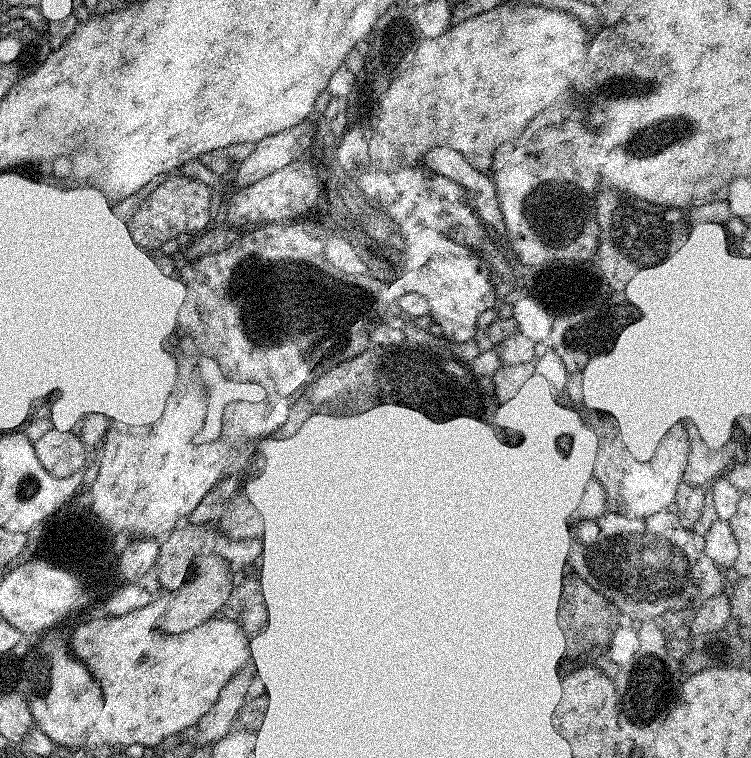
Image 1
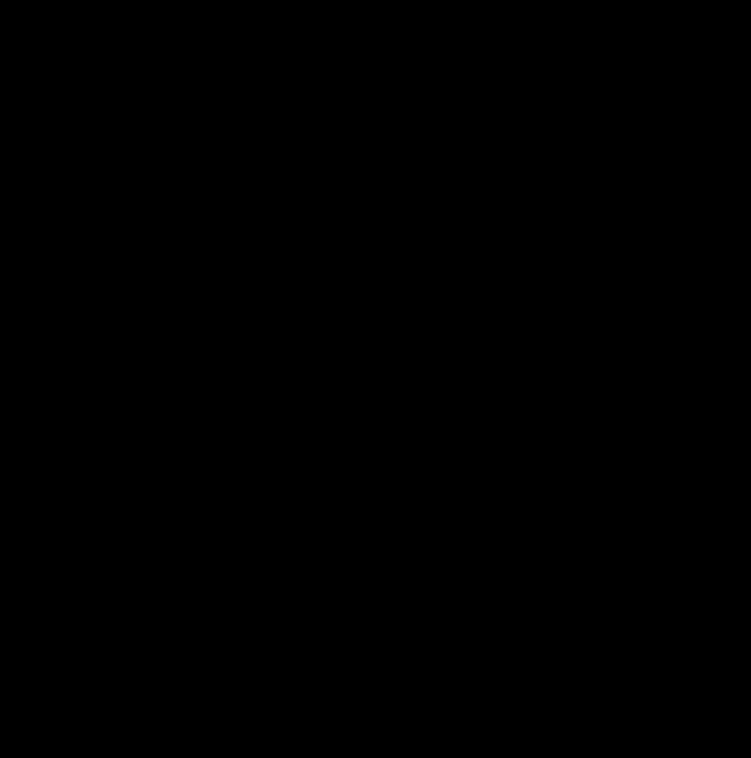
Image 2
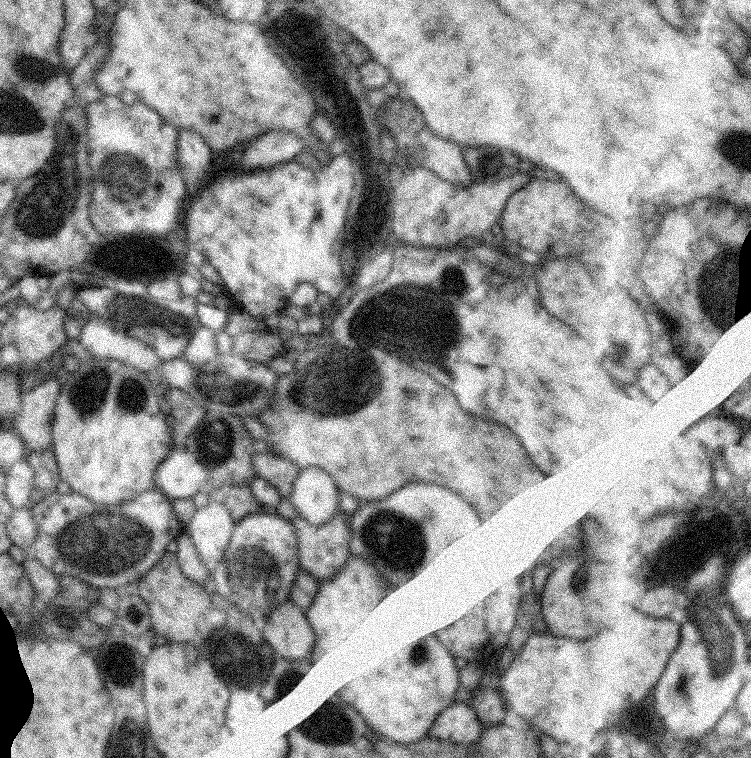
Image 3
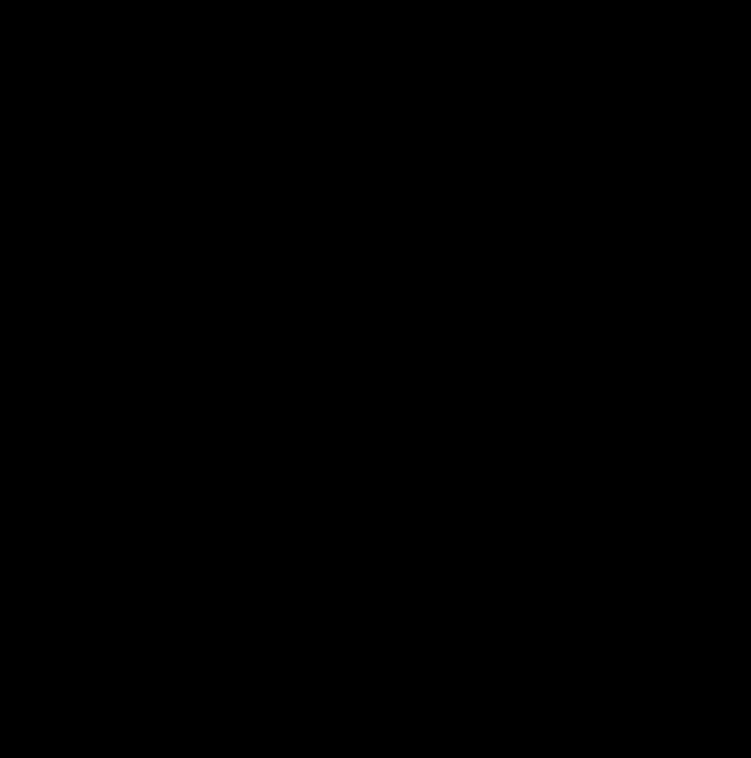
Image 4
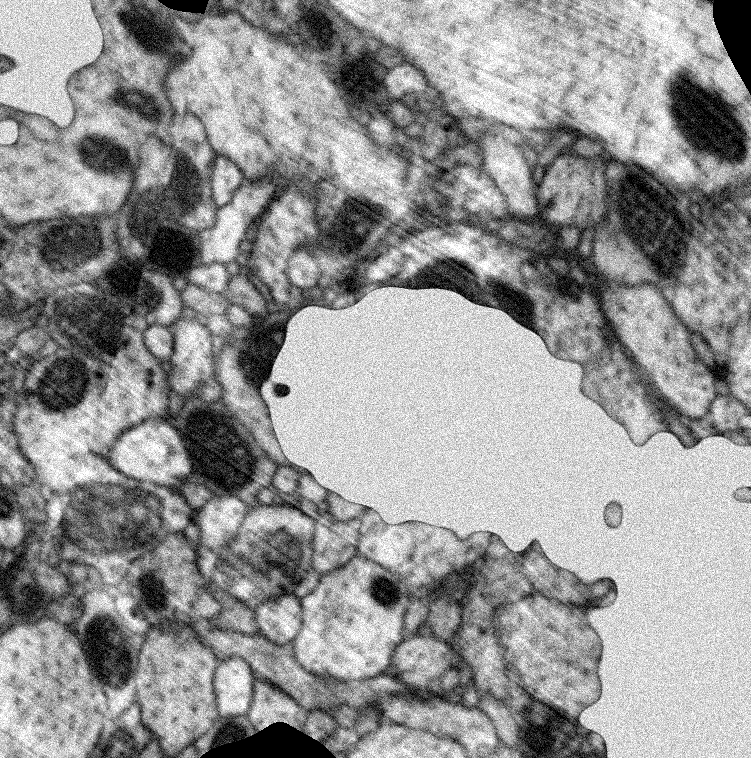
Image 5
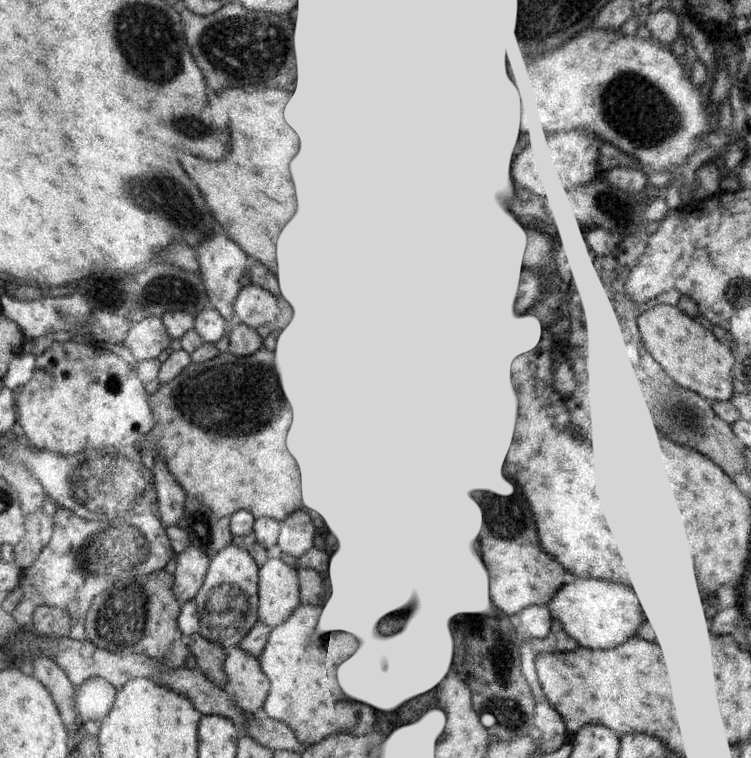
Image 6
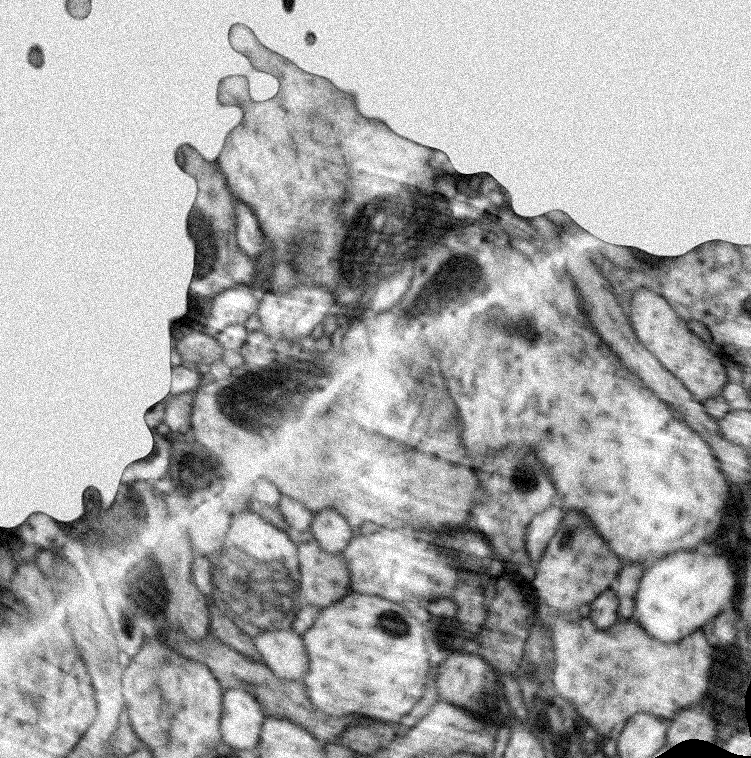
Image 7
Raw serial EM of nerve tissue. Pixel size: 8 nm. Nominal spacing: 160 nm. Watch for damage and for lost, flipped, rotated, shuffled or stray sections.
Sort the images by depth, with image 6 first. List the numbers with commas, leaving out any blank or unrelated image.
6, 7, 5, 1, 3

